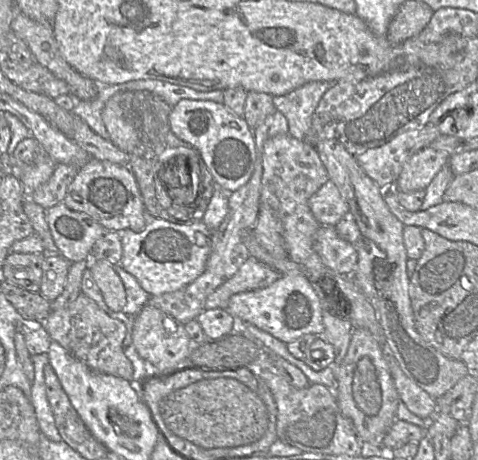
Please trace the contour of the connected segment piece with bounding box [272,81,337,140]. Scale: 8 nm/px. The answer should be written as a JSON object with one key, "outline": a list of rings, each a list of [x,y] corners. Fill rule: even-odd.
{"outline":[[[314,81],[285,95],[273,96],[273,104],[287,119],[288,134],[304,140],[315,109],[324,93],[337,81]]]}

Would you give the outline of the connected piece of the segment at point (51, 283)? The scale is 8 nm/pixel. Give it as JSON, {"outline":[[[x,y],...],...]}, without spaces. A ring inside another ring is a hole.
{"outline":[[[45,254],[39,293],[50,302],[62,293],[70,265],[60,254]]]}

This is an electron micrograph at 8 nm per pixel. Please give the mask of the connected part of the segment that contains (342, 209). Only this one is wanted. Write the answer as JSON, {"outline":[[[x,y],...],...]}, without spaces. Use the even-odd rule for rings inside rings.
{"outline":[[[331,180],[324,183],[311,196],[309,207],[320,225],[335,226],[349,211],[348,204]]]}

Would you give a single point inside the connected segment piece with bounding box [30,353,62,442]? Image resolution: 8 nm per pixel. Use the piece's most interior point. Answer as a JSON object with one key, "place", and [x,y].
{"place":[38,398]}

